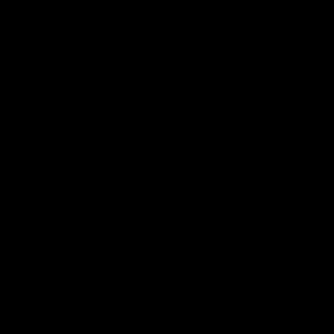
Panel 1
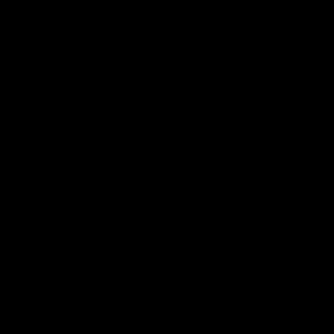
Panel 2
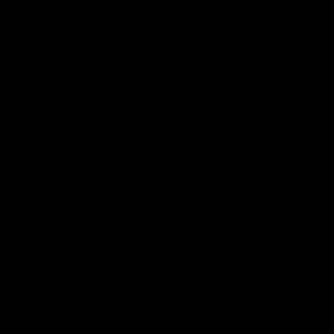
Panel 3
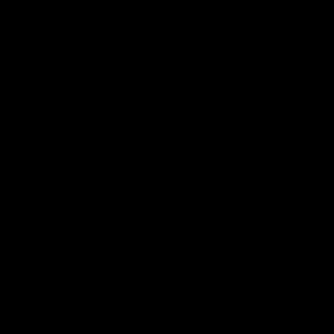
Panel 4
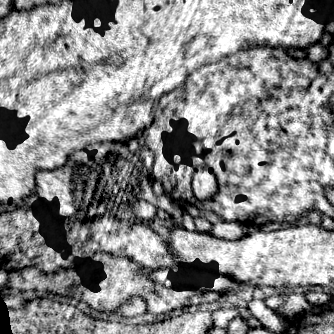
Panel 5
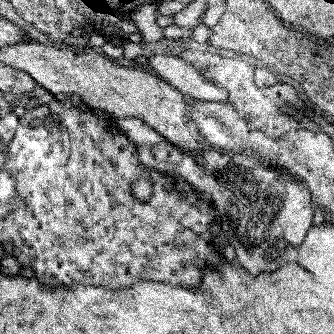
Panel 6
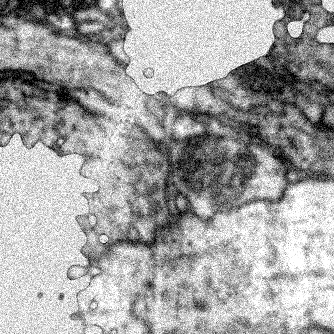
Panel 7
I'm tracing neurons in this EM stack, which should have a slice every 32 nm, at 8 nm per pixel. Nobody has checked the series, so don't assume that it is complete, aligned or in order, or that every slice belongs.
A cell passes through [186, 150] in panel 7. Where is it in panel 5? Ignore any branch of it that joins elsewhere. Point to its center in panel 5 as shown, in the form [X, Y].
[81, 188]

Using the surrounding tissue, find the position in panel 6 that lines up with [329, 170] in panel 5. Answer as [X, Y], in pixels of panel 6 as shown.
[49, 140]

